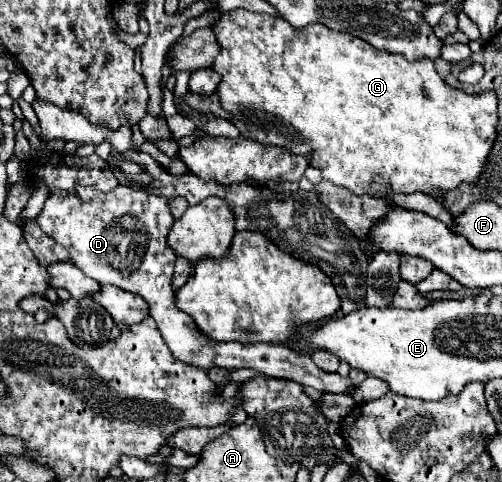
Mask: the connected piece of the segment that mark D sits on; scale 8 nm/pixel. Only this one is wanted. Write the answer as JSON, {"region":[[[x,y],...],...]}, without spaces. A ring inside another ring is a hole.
{"region":[[[74,186],[72,190],[52,190],[50,196],[46,198],[40,214],[36,216],[36,224],[56,244],[60,244],[68,250],[70,262],[74,266],[78,266],[86,276],[94,278],[100,284],[112,284],[116,288],[122,288],[126,292],[134,292],[134,294],[142,296],[148,302],[148,312],[156,320],[156,326],[158,326],[164,342],[168,344],[170,352],[174,356],[178,356],[180,360],[194,364],[198,368],[204,368],[204,370],[210,370],[214,366],[226,368],[228,372],[240,370],[240,368],[250,368],[264,376],[284,378],[284,380],[298,382],[302,386],[312,386],[318,392],[340,394],[340,392],[352,390],[350,378],[342,378],[340,374],[320,372],[320,368],[316,368],[316,364],[304,350],[294,350],[294,348],[288,348],[284,344],[274,344],[274,342],[270,342],[270,344],[268,342],[256,342],[256,344],[218,342],[216,344],[214,340],[210,340],[196,328],[194,320],[188,314],[184,314],[182,310],[176,308],[176,298],[174,298],[174,290],[172,290],[172,272],[174,272],[176,254],[166,244],[168,228],[174,224],[174,218],[170,216],[170,210],[168,210],[168,200],[164,200],[160,196],[152,196],[150,192],[144,192],[138,188],[130,188],[130,186],[116,186],[112,192],[100,192],[98,188],[92,188],[92,186],[90,188]]]}

